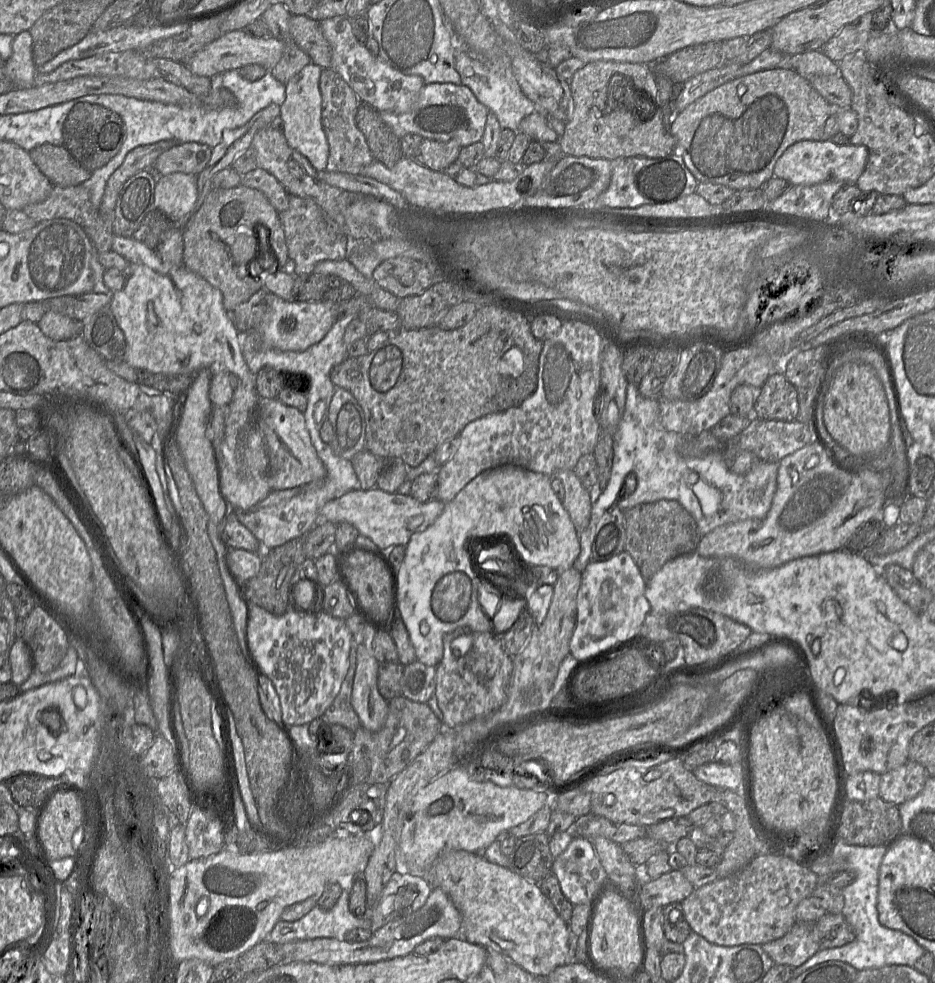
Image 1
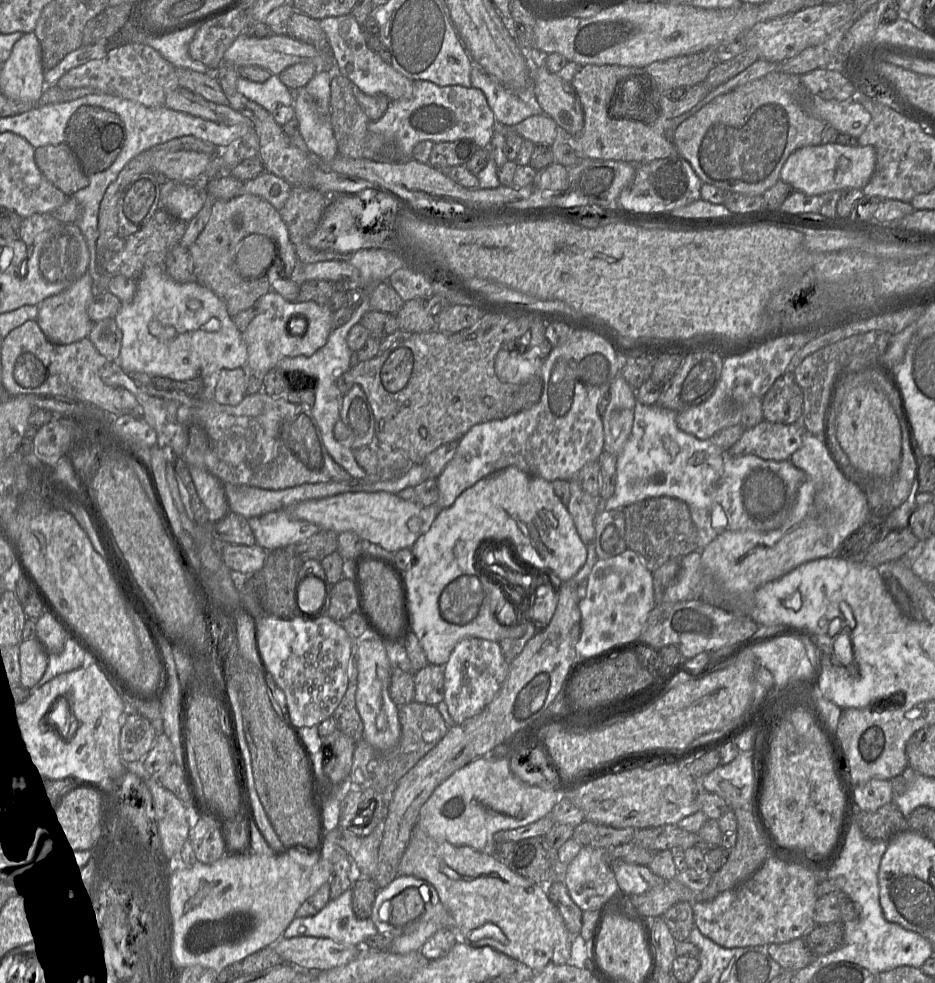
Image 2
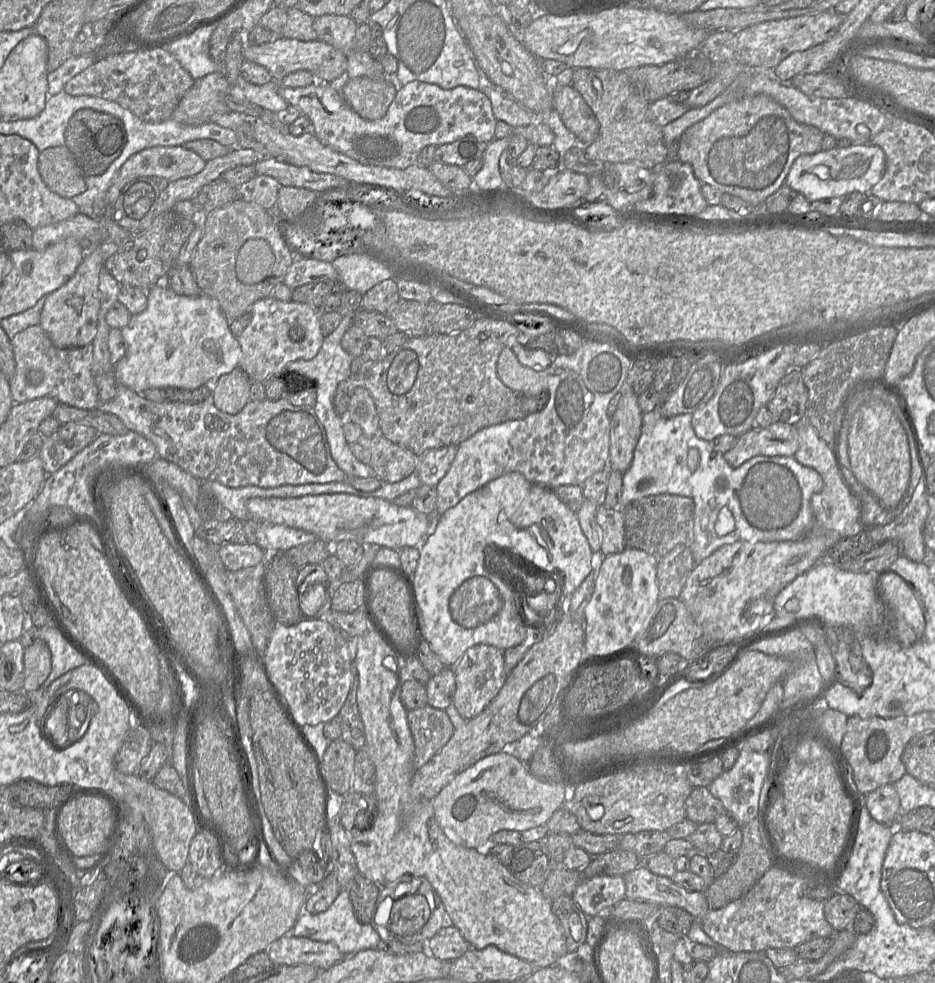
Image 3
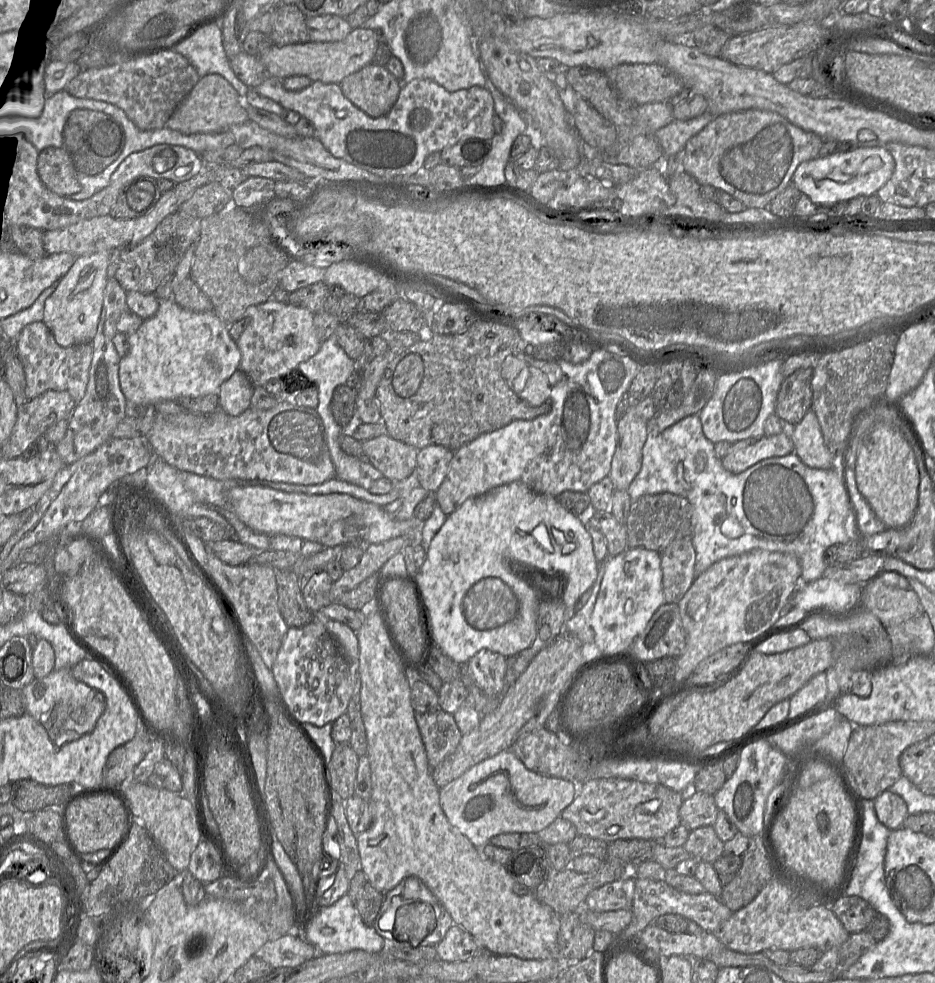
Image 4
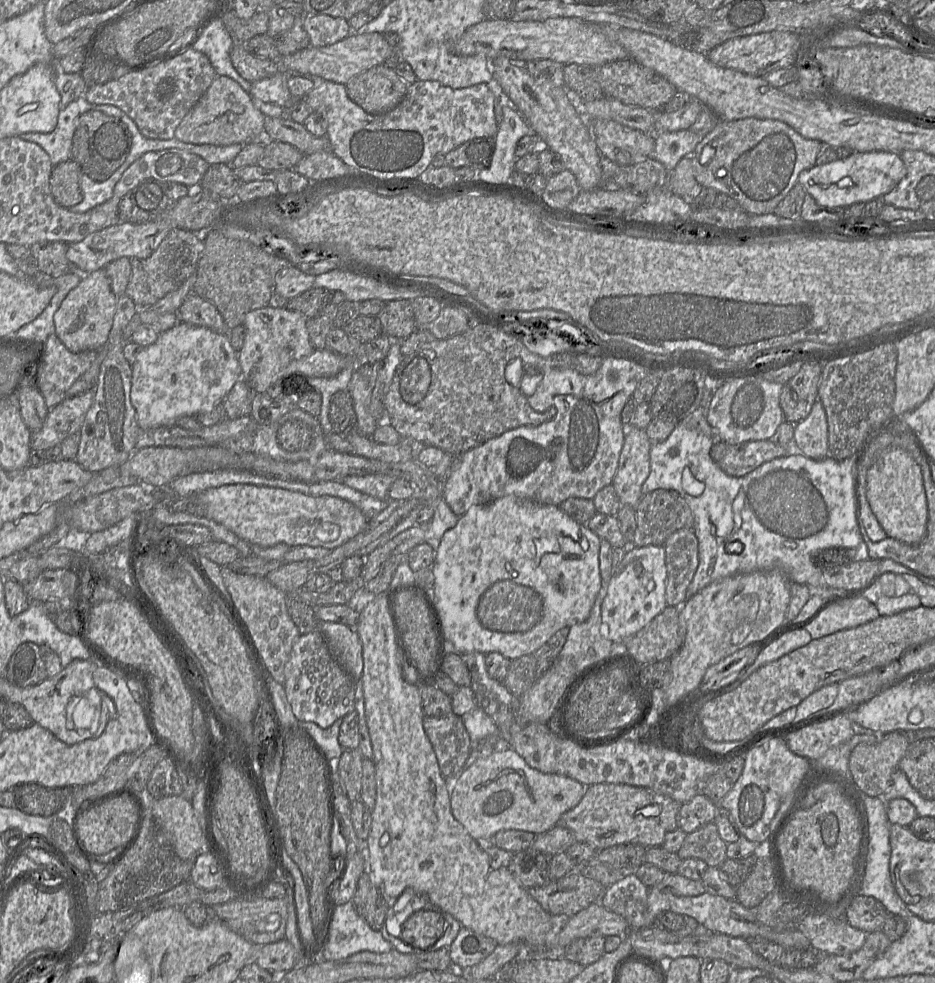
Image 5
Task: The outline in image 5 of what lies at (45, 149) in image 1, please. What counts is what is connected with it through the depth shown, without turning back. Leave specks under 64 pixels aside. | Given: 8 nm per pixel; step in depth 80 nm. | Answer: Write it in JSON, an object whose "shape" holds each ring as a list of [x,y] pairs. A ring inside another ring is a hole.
{"shape":[[[72,159],[53,166],[50,190],[59,206],[69,209],[82,201],[79,172],[79,165]]]}

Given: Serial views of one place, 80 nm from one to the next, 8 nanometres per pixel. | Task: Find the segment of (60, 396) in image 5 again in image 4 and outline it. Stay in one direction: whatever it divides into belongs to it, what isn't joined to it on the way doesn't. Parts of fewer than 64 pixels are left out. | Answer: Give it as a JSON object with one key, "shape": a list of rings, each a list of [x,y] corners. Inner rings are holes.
{"shape":[[[41,322],[28,325],[16,340],[17,355],[22,363],[25,379],[26,402],[48,391],[66,391],[78,404],[85,396],[89,372],[93,358],[91,343],[84,343],[68,348],[57,344],[48,327]]]}

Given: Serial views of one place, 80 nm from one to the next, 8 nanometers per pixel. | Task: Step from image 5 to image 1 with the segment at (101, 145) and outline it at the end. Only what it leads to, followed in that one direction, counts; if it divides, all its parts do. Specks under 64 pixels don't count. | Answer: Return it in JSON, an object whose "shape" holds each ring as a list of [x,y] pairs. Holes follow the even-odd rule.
{"shape":[[[77,102],[65,119],[63,133],[64,146],[83,168],[93,172],[119,152],[126,138],[126,127],[122,118],[112,110],[98,104]]]}

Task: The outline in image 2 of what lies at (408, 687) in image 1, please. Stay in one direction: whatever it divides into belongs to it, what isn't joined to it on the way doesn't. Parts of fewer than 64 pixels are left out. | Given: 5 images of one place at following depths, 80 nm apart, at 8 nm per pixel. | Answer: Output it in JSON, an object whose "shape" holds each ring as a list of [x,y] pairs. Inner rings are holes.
{"shape":[[[428,664],[413,673],[414,701],[434,705],[444,699],[444,665]]]}

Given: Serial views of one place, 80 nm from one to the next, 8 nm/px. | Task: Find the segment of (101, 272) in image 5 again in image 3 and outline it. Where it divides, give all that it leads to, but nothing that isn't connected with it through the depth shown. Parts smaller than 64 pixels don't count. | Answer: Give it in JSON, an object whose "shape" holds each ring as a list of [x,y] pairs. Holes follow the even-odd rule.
{"shape":[[[108,242],[87,251],[75,274],[47,296],[39,325],[57,348],[82,347],[93,342],[97,334],[98,314],[101,308],[98,290],[99,274],[106,260],[116,254],[119,247],[120,245],[114,242]]]}

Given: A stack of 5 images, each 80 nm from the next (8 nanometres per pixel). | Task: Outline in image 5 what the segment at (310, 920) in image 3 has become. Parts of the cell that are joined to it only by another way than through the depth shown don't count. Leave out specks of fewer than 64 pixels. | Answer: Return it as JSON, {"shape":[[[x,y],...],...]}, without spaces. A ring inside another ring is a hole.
{"shape":[[[352,900],[333,905],[334,914],[326,940],[310,958],[339,961],[359,952],[383,953],[393,950],[380,931],[372,929],[356,912]]]}

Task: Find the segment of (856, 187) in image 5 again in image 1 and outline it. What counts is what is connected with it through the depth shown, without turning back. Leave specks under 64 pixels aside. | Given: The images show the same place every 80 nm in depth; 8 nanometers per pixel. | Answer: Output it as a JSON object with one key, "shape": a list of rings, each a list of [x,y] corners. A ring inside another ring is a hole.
{"shape":[[[803,140],[789,146],[775,163],[773,175],[791,185],[814,185],[828,180],[855,184],[863,173],[868,148],[864,145],[837,145],[831,140]]]}

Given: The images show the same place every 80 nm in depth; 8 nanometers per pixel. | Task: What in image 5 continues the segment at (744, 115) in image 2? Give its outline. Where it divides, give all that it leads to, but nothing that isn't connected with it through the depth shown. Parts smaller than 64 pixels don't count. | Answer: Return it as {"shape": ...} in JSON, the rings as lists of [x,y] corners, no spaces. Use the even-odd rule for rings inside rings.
{"shape":[[[744,118],[720,120],[689,156],[694,177],[701,187],[730,196],[749,215],[761,215],[773,213],[798,183],[799,174],[816,165],[822,150],[820,141],[801,136],[782,121]]]}

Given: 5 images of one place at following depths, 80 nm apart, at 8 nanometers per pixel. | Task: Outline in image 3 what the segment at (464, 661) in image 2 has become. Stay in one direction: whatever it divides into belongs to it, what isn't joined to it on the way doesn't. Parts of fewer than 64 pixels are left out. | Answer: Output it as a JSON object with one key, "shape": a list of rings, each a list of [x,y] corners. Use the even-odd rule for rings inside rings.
{"shape":[[[477,644],[468,648],[455,666],[447,668],[453,669],[456,681],[452,704],[465,720],[478,716],[489,705],[501,690],[507,677],[503,651],[487,644]]]}

